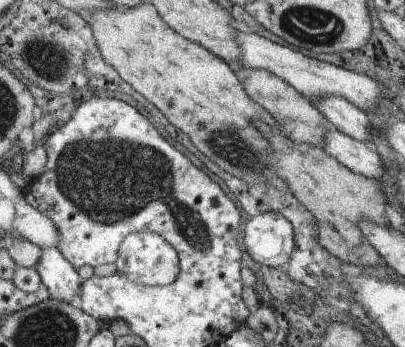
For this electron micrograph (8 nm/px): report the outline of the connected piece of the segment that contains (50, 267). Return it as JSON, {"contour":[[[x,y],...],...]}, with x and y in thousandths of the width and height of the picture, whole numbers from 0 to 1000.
{"contour":[[[143,712],[109,715],[86,775],[123,841],[123,859],[183,876],[188,836],[200,824],[202,804]]]}

